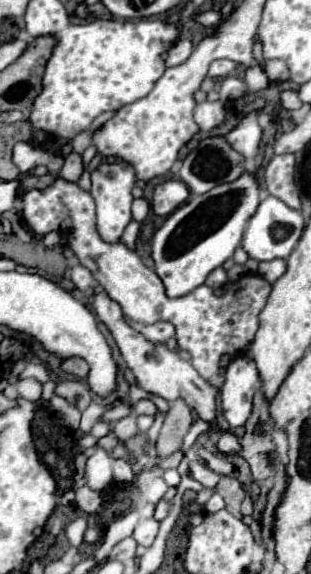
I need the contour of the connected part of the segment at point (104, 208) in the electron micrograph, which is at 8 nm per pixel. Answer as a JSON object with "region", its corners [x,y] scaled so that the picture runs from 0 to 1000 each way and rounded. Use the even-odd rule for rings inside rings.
{"region":[[[334,282],[315,286],[296,300],[289,300],[289,338],[309,352],[309,394],[315,394],[315,408],[328,418],[341,422],[379,422],[399,397],[412,394],[412,387],[424,383],[418,373],[418,359],[424,359],[424,328],[437,324],[437,296],[431,289],[405,286],[405,282]]]}

